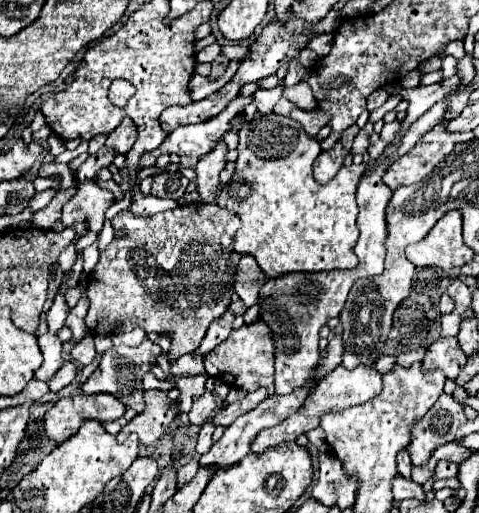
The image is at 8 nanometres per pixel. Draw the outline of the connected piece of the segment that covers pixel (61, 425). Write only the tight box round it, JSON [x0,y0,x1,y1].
[45,394,125,444]

